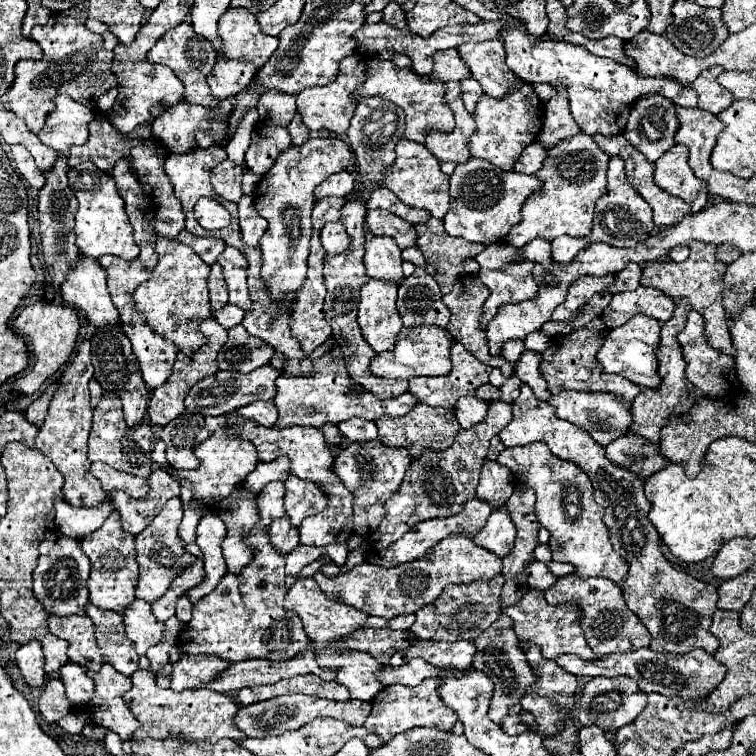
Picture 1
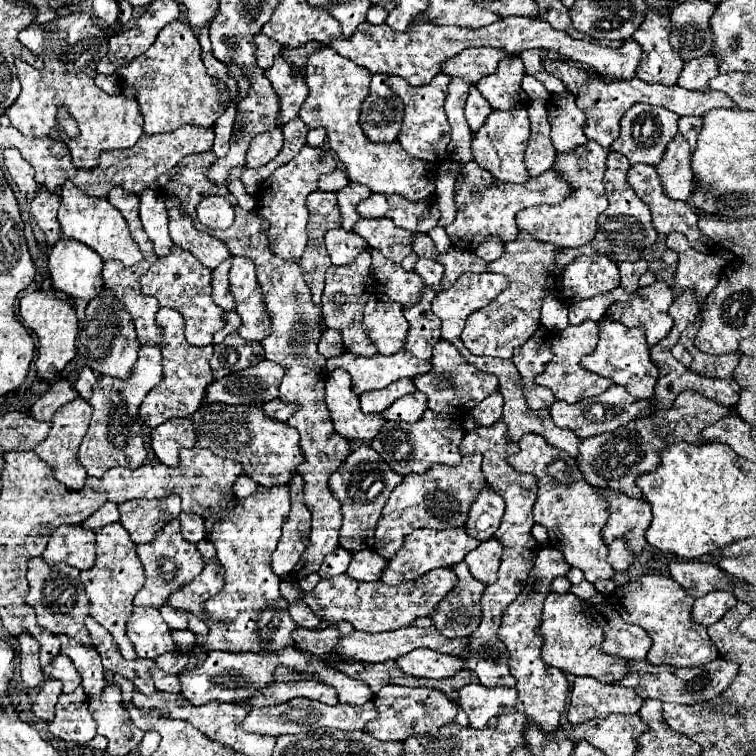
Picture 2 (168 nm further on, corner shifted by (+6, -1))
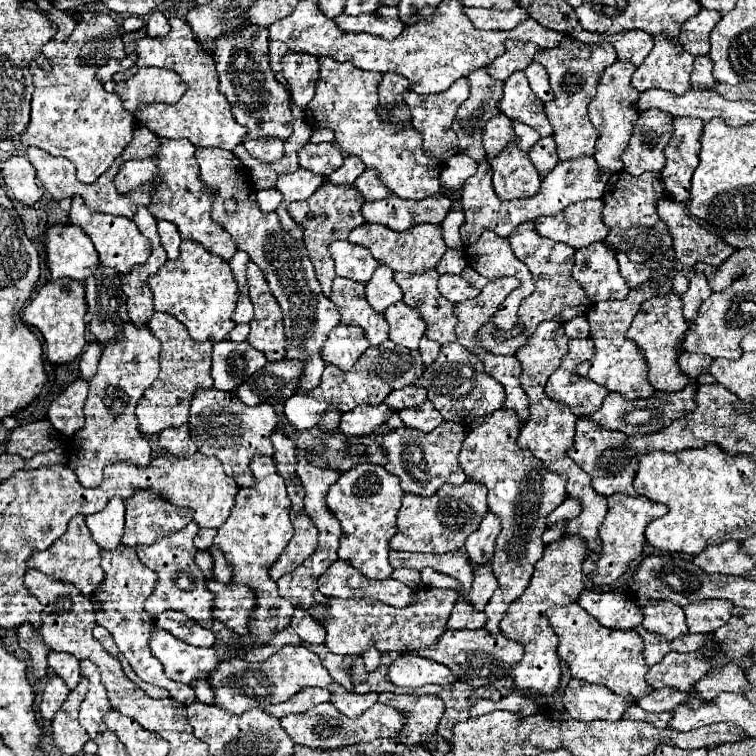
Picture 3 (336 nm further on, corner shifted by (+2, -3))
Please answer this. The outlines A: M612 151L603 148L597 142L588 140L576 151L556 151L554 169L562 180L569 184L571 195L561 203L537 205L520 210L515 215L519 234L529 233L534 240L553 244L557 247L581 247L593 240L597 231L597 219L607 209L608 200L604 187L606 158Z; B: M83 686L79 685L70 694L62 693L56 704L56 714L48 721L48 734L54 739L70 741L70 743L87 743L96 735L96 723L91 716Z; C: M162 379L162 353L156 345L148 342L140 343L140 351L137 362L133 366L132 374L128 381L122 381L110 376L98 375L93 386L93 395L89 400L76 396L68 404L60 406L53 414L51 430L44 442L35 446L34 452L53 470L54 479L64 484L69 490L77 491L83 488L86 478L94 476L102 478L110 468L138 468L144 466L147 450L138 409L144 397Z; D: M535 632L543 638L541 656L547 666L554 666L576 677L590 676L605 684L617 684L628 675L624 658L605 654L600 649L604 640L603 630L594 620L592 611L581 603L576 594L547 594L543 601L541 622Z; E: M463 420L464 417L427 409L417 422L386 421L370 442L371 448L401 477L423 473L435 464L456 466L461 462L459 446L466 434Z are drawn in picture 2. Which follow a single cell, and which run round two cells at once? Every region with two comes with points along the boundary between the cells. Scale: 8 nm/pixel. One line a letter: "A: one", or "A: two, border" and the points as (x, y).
A: one
B: one
C: two, border (88, 400), (91, 408), (90, 420), (77, 449), (77, 459), (88, 475)
D: one
E: one

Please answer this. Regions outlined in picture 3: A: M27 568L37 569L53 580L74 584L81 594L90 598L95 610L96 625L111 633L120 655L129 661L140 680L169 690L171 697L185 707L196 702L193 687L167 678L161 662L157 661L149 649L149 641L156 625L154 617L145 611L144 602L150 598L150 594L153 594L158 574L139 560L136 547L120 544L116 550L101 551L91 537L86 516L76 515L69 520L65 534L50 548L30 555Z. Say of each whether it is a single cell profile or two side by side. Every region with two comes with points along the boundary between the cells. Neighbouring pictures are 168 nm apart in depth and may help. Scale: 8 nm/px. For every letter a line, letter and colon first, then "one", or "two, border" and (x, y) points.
A: two, border (102, 551), (99, 564), (104, 574), (104, 580), (100, 587), (89, 597)

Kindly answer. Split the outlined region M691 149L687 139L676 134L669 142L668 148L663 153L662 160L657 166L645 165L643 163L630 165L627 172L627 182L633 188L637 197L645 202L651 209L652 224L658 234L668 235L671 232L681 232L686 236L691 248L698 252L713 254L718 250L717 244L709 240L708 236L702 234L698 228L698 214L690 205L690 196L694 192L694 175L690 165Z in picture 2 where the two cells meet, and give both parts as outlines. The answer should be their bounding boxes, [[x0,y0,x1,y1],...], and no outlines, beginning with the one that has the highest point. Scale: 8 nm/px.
[[655,134,694,202],[626,163,718,254]]

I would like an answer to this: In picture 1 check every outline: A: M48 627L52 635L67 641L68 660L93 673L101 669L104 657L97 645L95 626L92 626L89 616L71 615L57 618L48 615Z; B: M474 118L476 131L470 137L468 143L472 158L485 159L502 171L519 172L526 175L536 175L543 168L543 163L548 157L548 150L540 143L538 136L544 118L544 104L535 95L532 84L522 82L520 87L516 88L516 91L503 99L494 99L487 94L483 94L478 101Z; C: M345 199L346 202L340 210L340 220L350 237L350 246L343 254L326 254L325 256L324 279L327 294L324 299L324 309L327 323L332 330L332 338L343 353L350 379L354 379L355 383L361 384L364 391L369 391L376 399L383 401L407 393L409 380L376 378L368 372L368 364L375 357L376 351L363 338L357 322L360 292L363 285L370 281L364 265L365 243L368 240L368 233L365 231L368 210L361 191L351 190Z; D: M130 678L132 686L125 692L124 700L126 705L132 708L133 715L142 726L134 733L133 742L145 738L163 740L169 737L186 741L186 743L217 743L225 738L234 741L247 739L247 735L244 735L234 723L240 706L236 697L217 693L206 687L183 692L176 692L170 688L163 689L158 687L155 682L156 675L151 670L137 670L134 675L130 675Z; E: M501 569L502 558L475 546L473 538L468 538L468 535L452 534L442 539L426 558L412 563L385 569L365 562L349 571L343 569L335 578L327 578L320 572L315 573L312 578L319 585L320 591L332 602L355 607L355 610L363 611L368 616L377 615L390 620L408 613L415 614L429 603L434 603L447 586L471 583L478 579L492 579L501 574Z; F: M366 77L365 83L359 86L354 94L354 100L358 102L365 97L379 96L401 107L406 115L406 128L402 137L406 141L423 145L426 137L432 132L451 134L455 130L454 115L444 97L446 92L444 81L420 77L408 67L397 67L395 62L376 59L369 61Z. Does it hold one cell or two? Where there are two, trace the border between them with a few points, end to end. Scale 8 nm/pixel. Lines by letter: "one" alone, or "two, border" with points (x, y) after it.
A: one
B: two, border (537, 140), (533, 140), (522, 149), (514, 162), (514, 171)
C: one
D: one
E: one
F: one

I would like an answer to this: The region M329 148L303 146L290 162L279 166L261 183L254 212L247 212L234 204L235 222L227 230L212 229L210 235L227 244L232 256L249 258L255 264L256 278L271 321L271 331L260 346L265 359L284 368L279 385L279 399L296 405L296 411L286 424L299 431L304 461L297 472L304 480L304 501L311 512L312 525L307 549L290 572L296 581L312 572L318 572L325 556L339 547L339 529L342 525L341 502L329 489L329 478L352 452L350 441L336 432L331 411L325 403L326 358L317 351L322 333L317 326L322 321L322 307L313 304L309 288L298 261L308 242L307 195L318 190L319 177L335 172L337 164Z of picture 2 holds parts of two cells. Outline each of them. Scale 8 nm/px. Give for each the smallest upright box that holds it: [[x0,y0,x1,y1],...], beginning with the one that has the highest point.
[[255,146,337,261],[210,204,352,581]]

